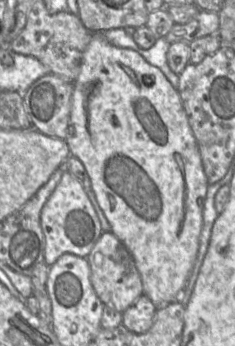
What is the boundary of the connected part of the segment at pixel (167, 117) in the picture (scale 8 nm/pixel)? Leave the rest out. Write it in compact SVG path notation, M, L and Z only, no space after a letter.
M100 32L92 34L82 58L79 75L73 84L71 113L65 138L70 154L78 158L84 165L97 202L111 226L111 232L125 245L133 257L141 276L143 295L147 296L157 308L179 302L179 297L187 285L197 258L203 226L203 206L209 183L204 172L200 150L178 89L171 85L158 67L151 65L138 52L111 44Z

